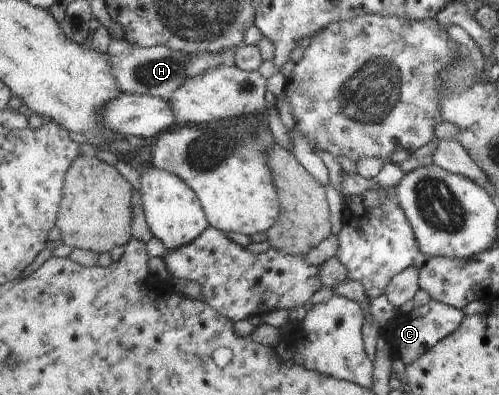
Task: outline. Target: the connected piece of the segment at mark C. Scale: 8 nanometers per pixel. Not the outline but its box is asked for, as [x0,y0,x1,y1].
[382,299,463,368]

